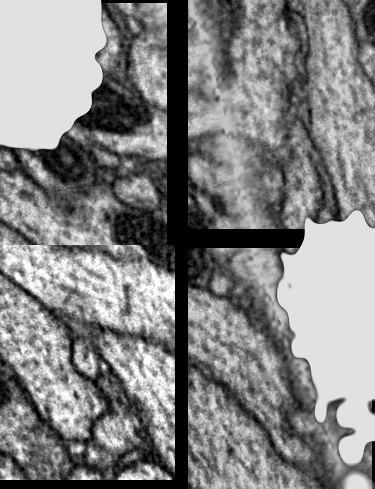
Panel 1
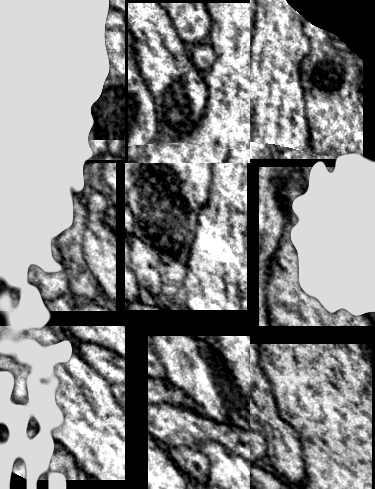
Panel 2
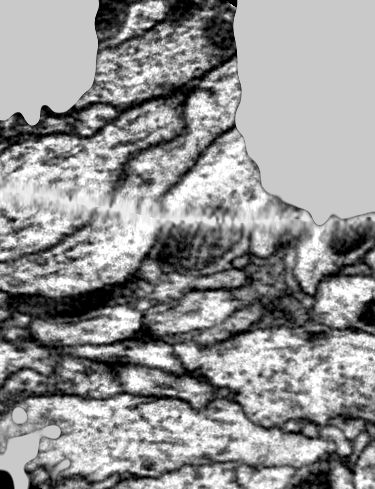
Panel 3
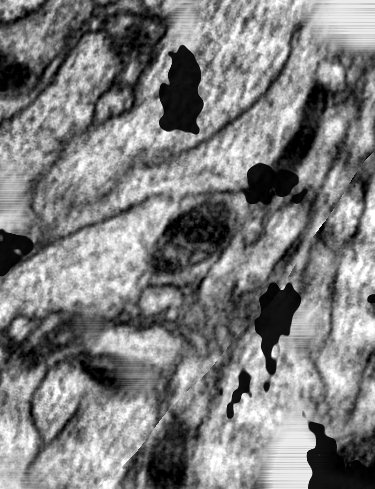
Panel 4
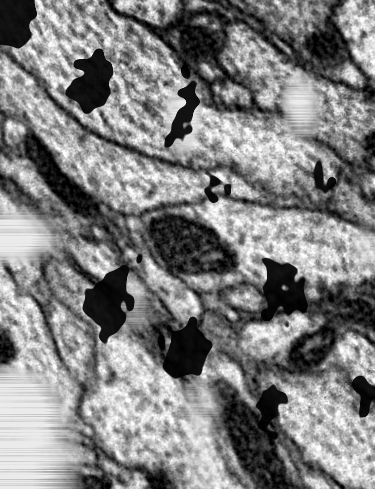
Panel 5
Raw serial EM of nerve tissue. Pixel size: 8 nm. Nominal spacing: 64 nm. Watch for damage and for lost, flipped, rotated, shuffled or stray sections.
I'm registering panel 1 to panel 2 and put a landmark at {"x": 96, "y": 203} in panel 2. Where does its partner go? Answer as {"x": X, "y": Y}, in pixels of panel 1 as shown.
{"x": 200, "y": 167}

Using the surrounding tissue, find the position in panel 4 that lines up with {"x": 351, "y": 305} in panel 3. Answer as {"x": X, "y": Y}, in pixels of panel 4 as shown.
{"x": 173, "y": 423}

